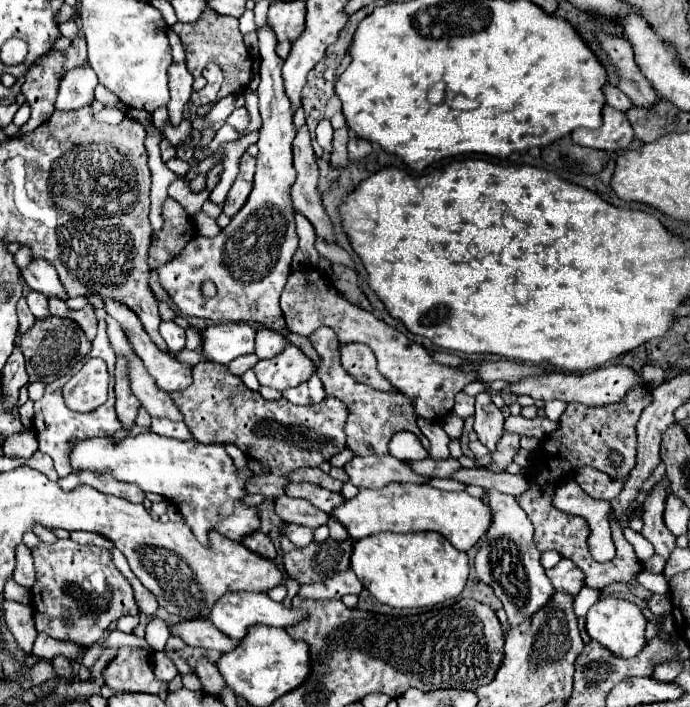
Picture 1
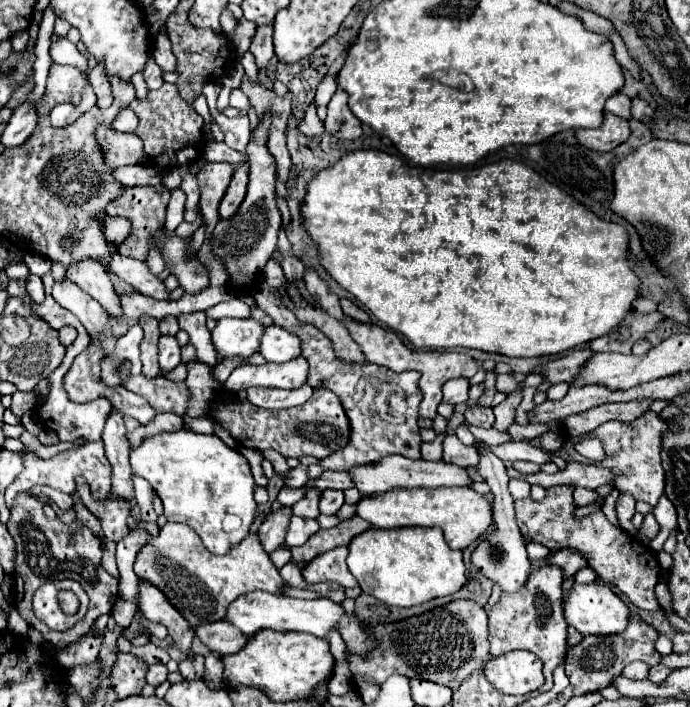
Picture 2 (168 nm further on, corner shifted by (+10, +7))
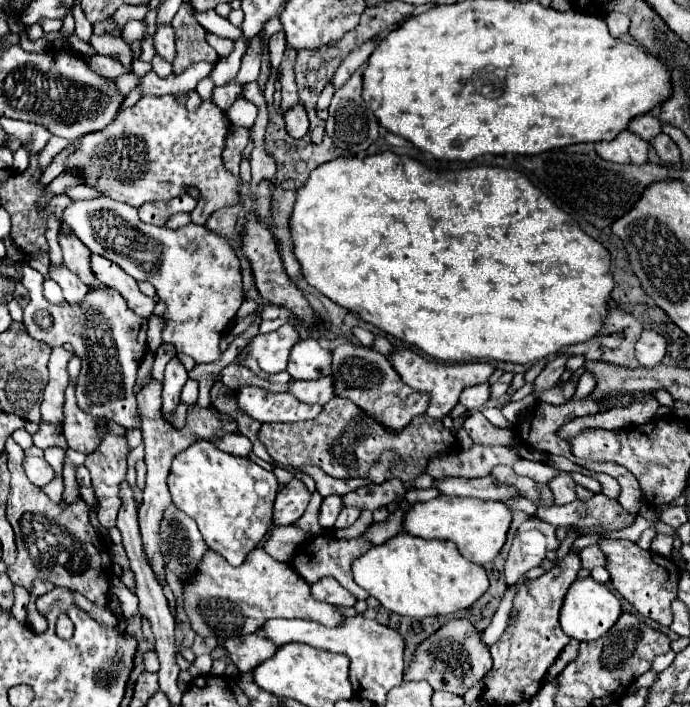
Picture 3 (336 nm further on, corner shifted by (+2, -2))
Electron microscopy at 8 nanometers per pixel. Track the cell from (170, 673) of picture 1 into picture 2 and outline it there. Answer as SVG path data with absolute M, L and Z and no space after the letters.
M150 666L146 674L146 682L152 686L160 686L166 680L166 676L168 676L166 666Z

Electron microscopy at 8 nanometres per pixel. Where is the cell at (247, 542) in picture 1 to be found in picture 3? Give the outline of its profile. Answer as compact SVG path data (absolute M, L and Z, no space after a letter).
M314 491L312 499L308 503L308 509L304 511L304 515L294 525L302 531L320 531L320 525L318 525L318 507L320 507L320 503L322 503L322 495L318 491Z

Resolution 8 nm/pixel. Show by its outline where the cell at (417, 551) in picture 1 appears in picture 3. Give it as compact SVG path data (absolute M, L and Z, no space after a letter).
M408 533L370 547L352 563L352 571L354 581L376 597L382 607L414 619L462 611L476 603L488 587L484 567L464 559L452 541L426 541Z

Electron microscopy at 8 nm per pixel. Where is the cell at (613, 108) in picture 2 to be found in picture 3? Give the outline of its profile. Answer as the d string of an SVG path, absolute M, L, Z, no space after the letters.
M644 113L644 115L634 117L634 119L628 123L628 131L638 133L642 139L650 141L654 135L660 133L660 121L658 121L654 115Z

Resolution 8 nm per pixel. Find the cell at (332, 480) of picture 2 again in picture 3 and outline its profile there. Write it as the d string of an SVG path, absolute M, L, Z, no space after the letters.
M392 477L380 485L360 487L352 493L346 493L346 495L342 495L342 501L344 501L344 505L374 511L382 505L390 505L396 499L402 499L404 495L406 495L406 489L404 489L402 481L398 477Z

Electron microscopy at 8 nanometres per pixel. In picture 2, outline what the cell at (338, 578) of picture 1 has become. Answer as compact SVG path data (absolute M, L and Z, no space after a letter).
M338 546L334 550L328 550L326 554L318 554L318 558L312 558L312 562L306 564L306 568L302 570L302 576L310 584L332 580L344 588L352 588L358 582L346 566L346 556L348 556L346 546Z

